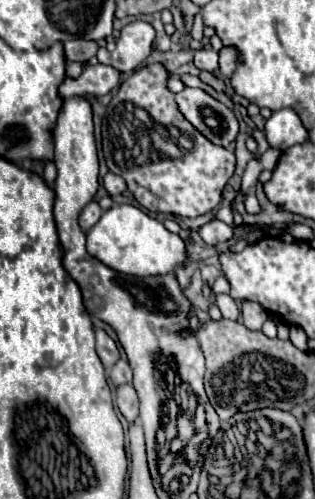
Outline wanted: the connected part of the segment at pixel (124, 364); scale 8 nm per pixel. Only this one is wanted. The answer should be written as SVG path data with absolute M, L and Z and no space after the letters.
M122 355L122 359L112 367L110 379L112 379L112 383L114 383L116 387L118 387L118 385L130 385L130 383L132 383L132 369L130 369L128 361L124 359L124 355Z

